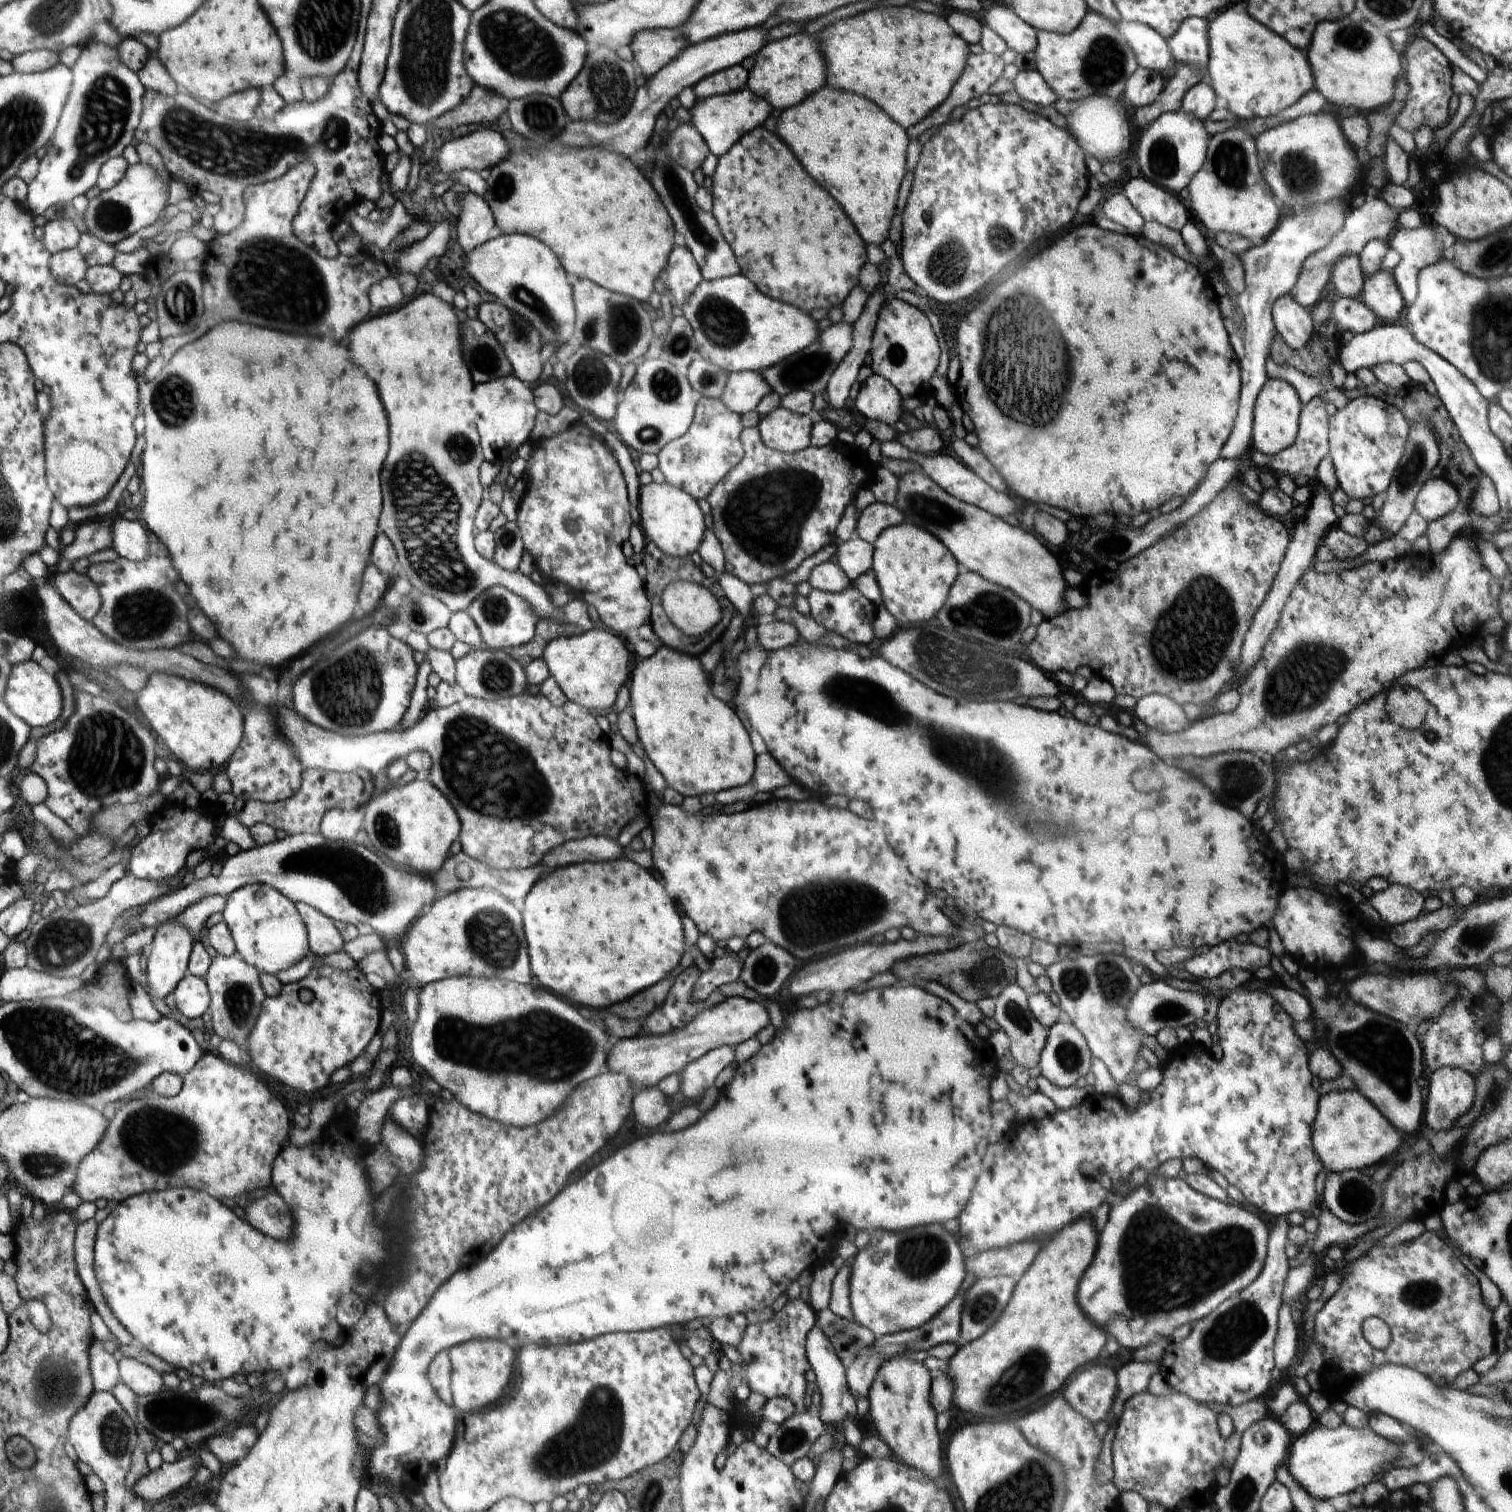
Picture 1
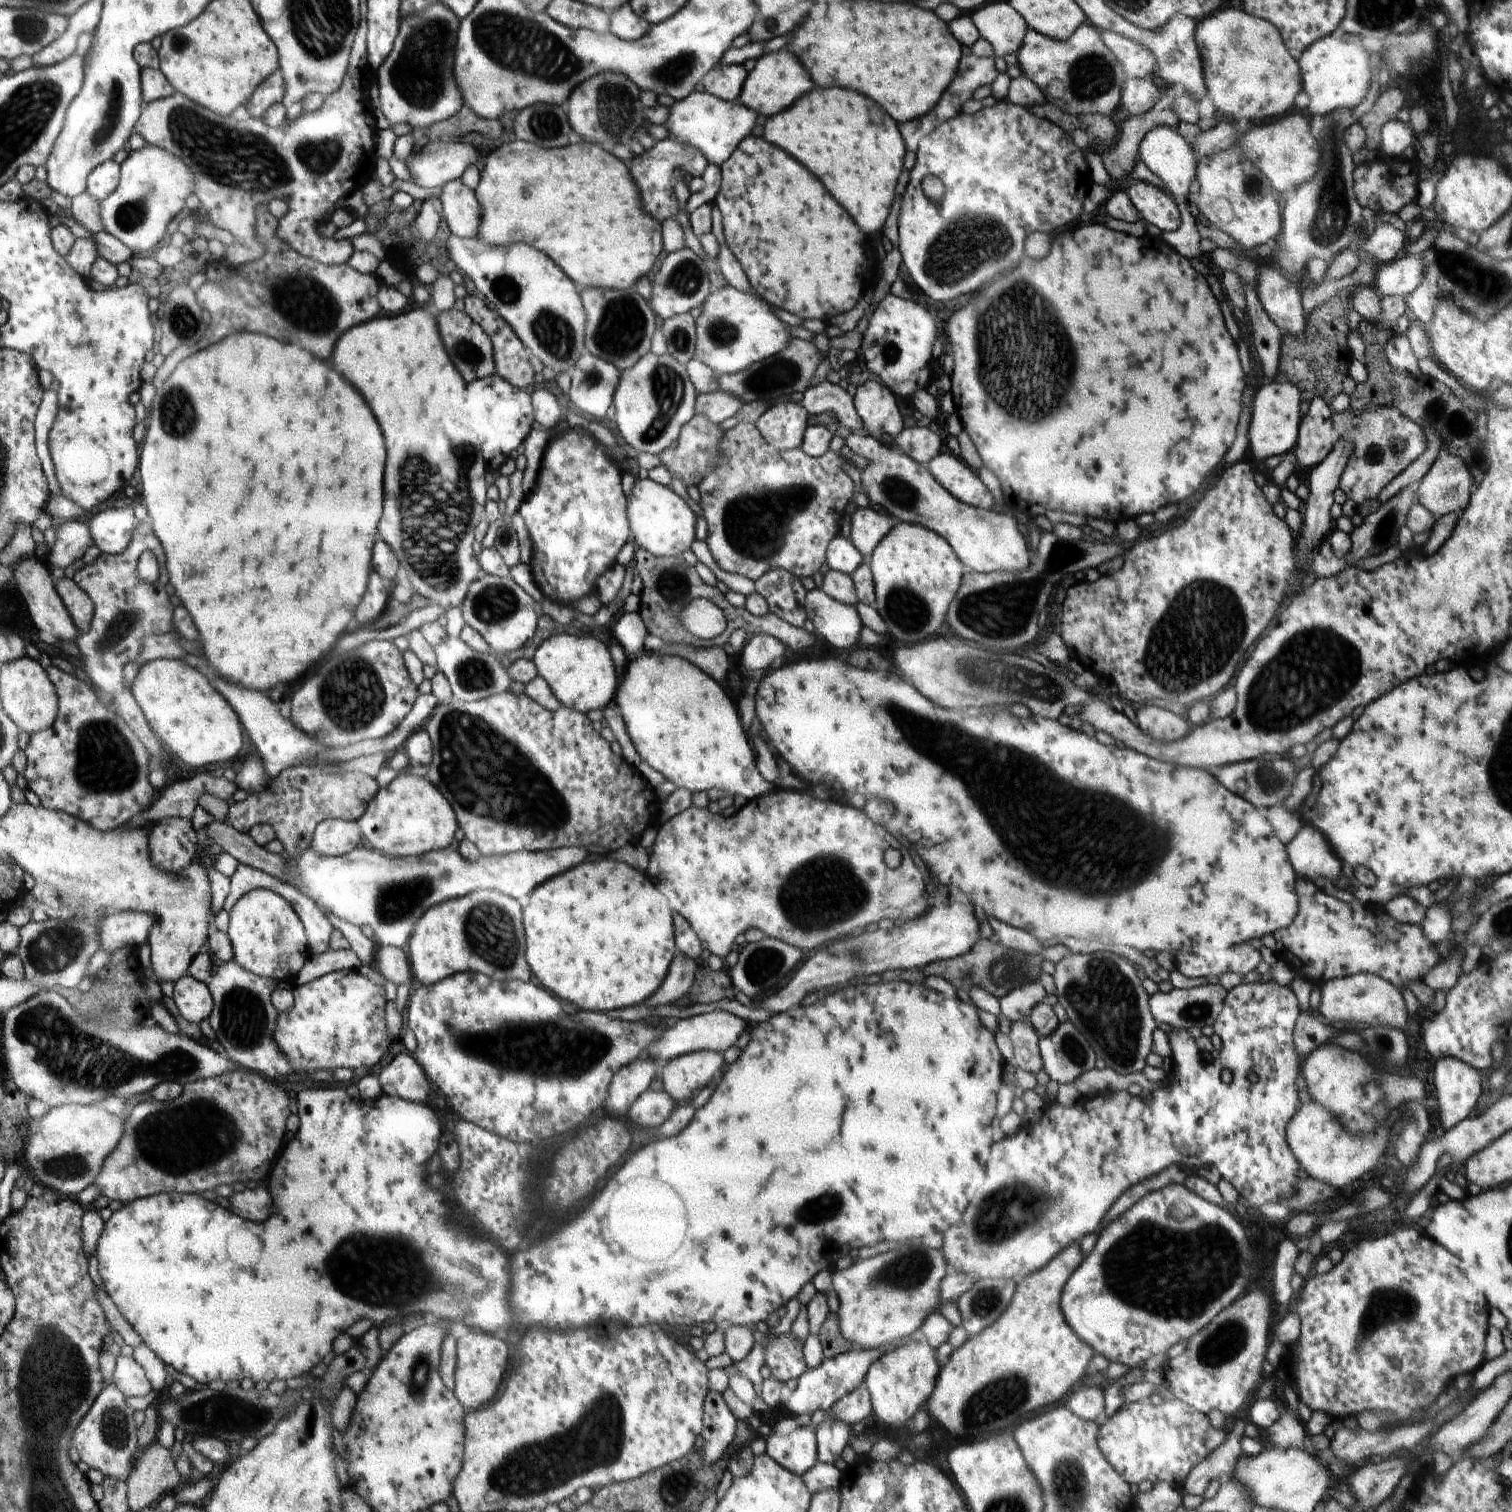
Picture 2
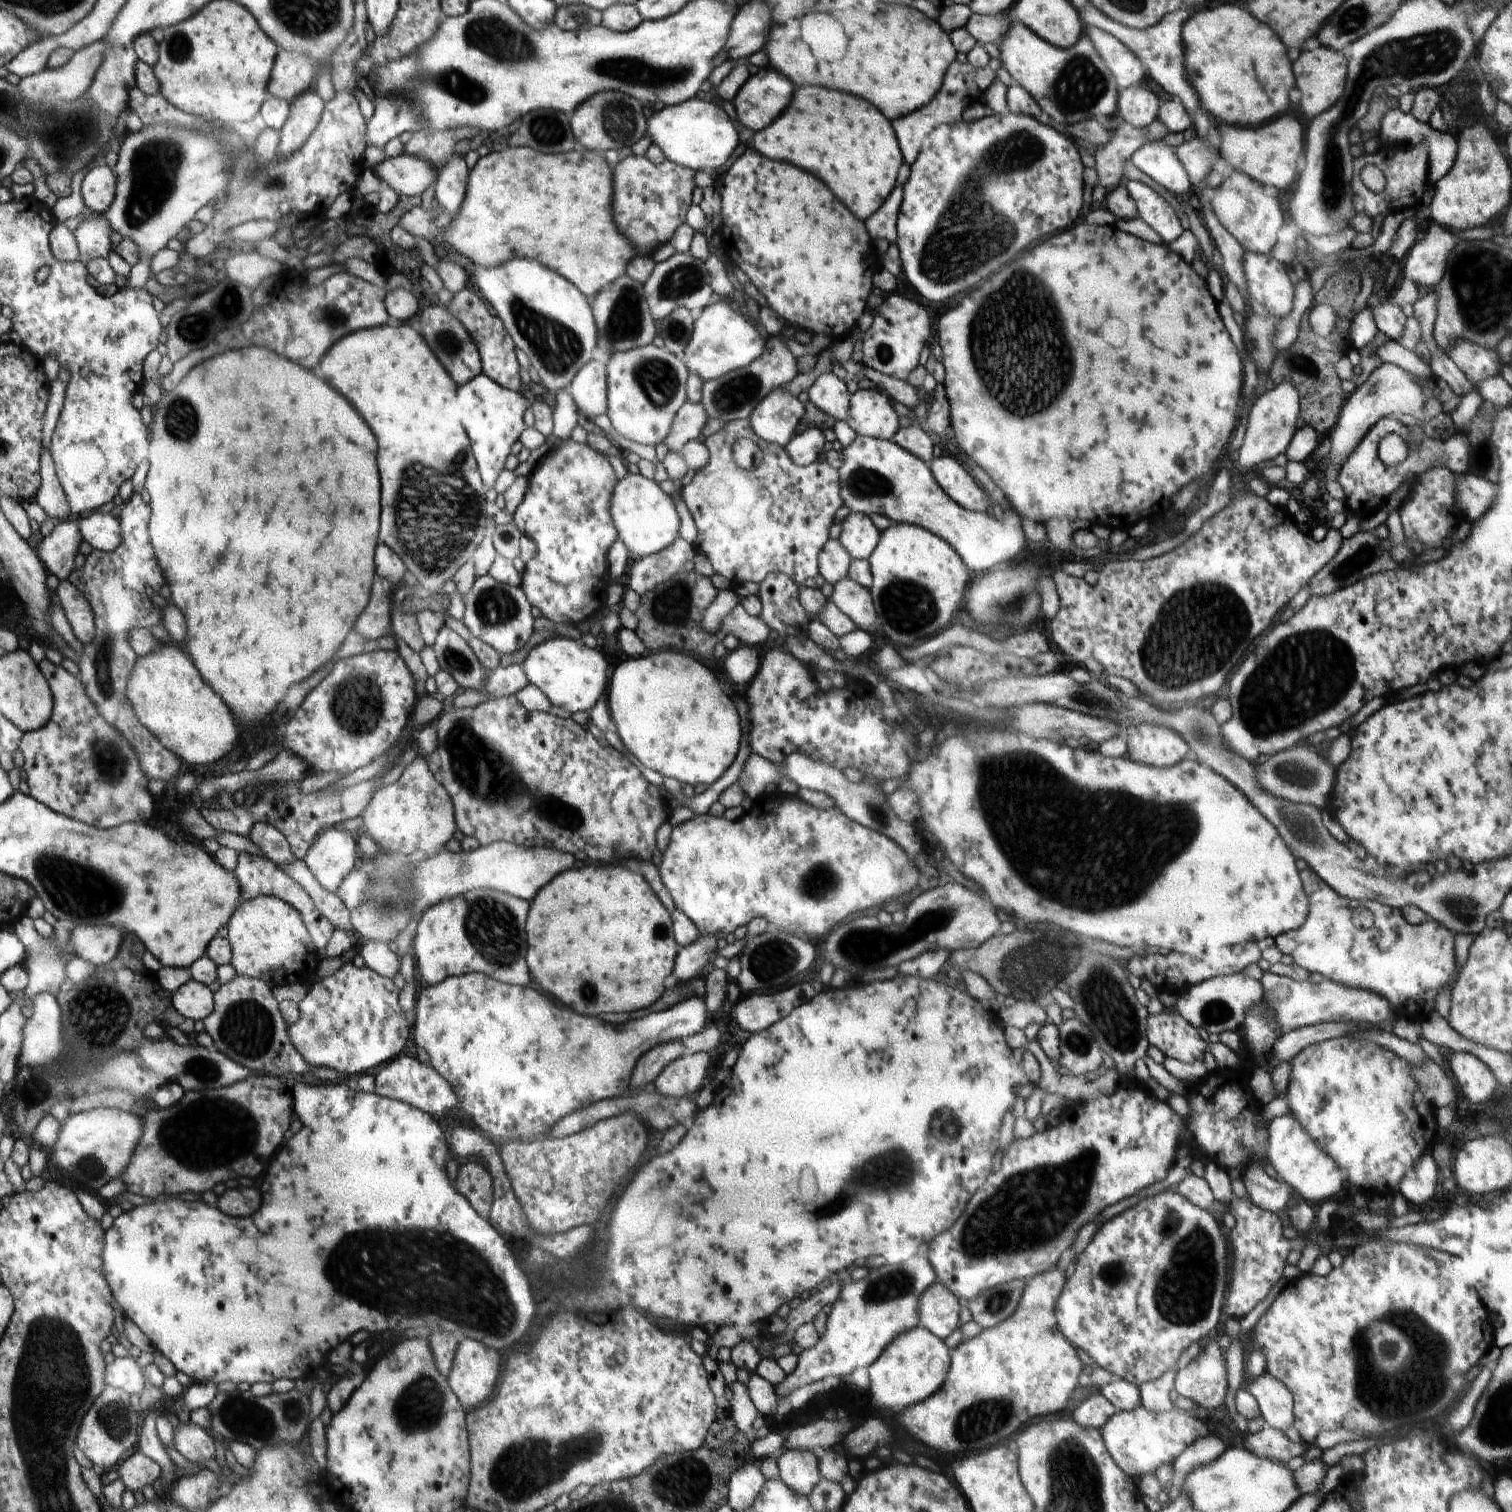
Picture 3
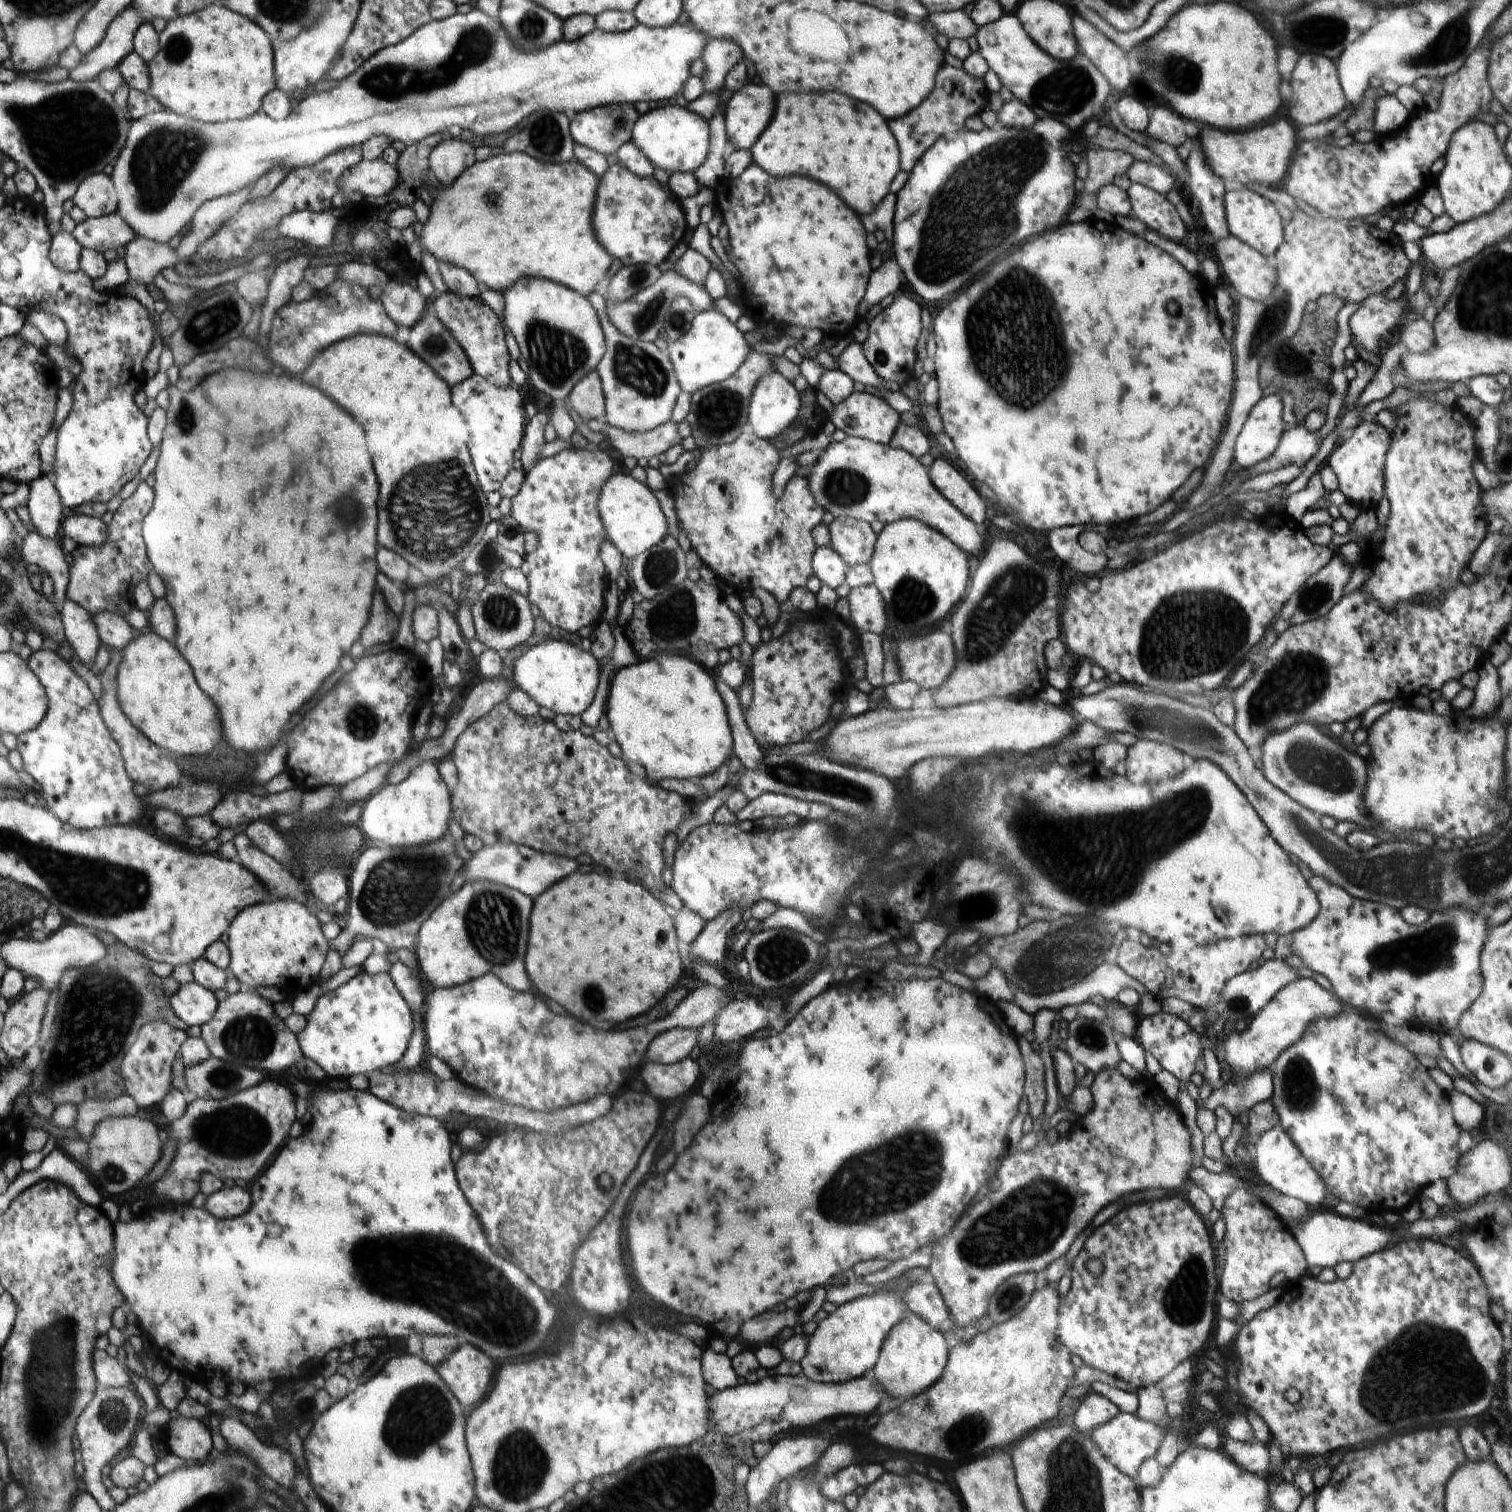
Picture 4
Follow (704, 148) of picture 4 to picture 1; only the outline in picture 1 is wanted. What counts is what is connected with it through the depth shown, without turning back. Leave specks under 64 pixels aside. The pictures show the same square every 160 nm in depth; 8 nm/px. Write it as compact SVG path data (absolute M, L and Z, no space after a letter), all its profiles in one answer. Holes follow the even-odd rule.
M746 88L734 93L719 94L696 100L689 110L692 117L688 124L695 127L698 134L703 135L703 139L710 147L710 152L716 158L720 158L728 150L734 148L745 134L756 129L756 126L764 124L764 120L769 117L773 106Z

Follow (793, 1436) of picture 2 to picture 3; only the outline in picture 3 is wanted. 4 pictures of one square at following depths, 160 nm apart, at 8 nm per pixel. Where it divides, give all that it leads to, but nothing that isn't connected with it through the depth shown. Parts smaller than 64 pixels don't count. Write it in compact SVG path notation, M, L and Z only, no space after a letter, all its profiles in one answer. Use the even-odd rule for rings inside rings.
M796 1449L777 1453L780 1479L786 1486L790 1487L789 1489L796 1496L809 1500L813 1491L816 1490L816 1486L822 1480L818 1455L818 1452L811 1453Z

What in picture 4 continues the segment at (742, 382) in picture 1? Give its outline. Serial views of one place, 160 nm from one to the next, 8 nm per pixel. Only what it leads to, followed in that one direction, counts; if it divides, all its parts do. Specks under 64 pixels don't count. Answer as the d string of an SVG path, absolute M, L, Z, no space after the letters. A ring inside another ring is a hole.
M674 421L665 422L654 430L645 433L630 432L612 426L605 422L601 430L609 440L609 443L620 452L622 459L628 458L652 458L675 444L680 444L682 438L678 435L678 427Z

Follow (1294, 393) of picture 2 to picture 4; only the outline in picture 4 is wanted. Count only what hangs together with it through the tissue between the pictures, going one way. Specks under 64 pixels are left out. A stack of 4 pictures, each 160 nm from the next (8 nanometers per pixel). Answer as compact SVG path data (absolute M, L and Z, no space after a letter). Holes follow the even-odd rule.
M1276 394L1262 397L1254 405L1233 448L1235 467L1249 469L1271 457L1284 432L1283 406L1283 401Z

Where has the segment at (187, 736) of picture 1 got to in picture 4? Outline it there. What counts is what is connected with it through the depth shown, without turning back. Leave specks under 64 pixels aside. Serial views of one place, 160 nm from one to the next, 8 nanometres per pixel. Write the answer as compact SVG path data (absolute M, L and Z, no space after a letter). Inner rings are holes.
M152 629L142 632L141 636L128 644L122 652L123 659L119 666L117 683L120 704L128 718L131 718L132 722L135 722L135 725L152 739L152 742L162 748L170 748L173 756L208 754L218 744L218 740L222 740L220 720L218 720L218 712L212 700L200 688L196 680L196 672L190 666L190 662L184 658L184 654L172 642L164 640Z

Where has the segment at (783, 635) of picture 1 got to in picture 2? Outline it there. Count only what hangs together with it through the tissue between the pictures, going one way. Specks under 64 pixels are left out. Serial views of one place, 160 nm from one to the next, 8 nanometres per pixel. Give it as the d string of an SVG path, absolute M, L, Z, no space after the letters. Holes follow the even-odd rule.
M757 634L750 636L739 652L742 668L748 672L766 670L774 658L782 658L785 646L781 645L773 636Z

